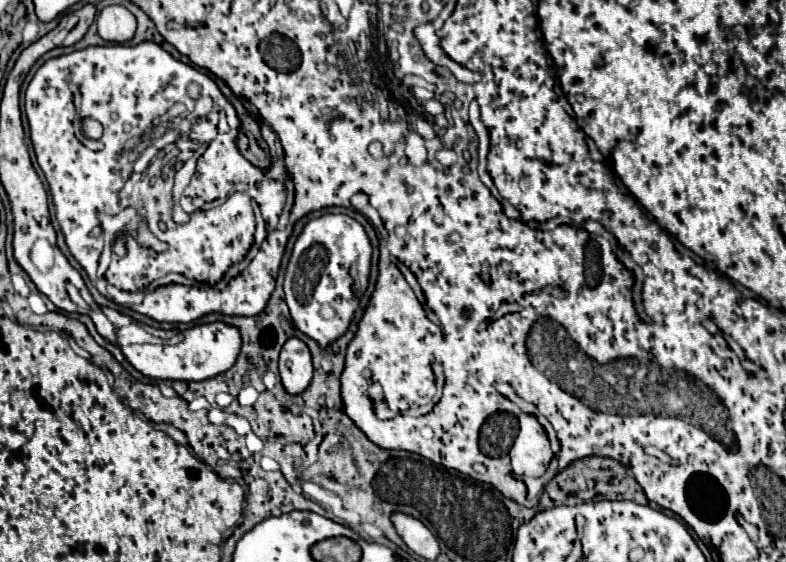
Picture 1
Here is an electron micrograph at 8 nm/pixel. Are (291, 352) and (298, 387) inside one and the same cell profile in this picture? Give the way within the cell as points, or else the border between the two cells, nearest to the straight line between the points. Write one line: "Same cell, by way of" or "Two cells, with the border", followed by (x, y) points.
Same cell, by way of (298, 370)

